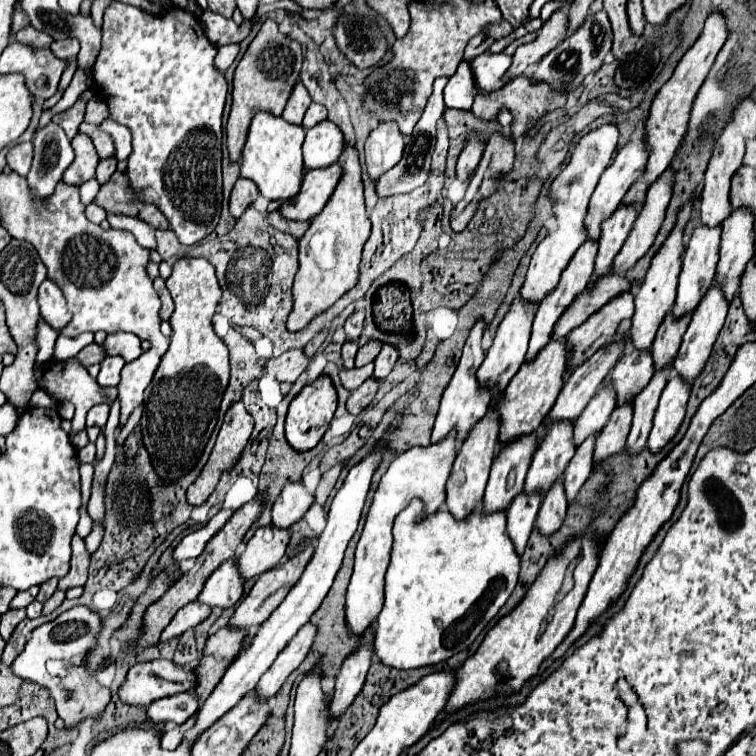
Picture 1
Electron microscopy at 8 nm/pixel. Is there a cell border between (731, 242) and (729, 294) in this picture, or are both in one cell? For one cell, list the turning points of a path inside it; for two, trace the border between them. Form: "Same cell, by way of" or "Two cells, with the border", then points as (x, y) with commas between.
Same cell, by way of (740, 259)

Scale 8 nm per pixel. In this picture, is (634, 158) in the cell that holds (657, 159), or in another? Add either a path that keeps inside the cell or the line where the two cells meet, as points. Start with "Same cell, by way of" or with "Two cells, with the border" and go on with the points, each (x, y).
Two cells, with the border (622, 207), (621, 202), (624, 195), (633, 185), (633, 182), (636, 182), (637, 178), (640, 177), (648, 158), (644, 123)

